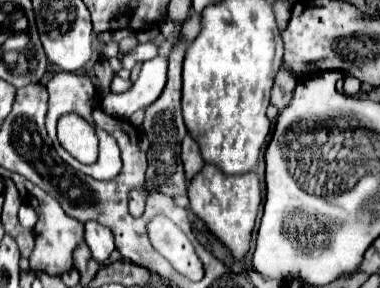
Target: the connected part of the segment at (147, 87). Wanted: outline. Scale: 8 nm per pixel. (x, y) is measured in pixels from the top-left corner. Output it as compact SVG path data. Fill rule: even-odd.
M155 56L153 60L147 60L141 66L139 78L133 82L131 90L127 90L125 94L109 94L103 98L103 110L111 116L121 116L121 118L129 118L133 112L137 112L139 108L147 108L149 104L153 104L159 94L165 88L165 80L167 80L167 58Z

